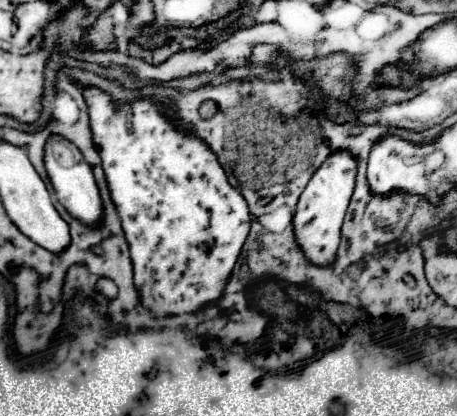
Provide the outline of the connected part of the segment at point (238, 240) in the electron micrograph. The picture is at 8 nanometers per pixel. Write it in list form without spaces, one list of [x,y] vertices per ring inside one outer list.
[[[96,87],[84,89],[84,97],[90,109],[94,143],[102,149],[102,167],[110,195],[130,245],[134,283],[138,289],[150,287],[150,293],[142,303],[154,317],[168,317],[196,313],[202,305],[218,301],[250,231],[252,219],[244,197],[228,183],[226,173],[210,147],[198,137],[180,133],[176,123],[168,121],[166,115],[162,115],[162,109],[152,101],[142,99],[116,105],[108,93]]]

